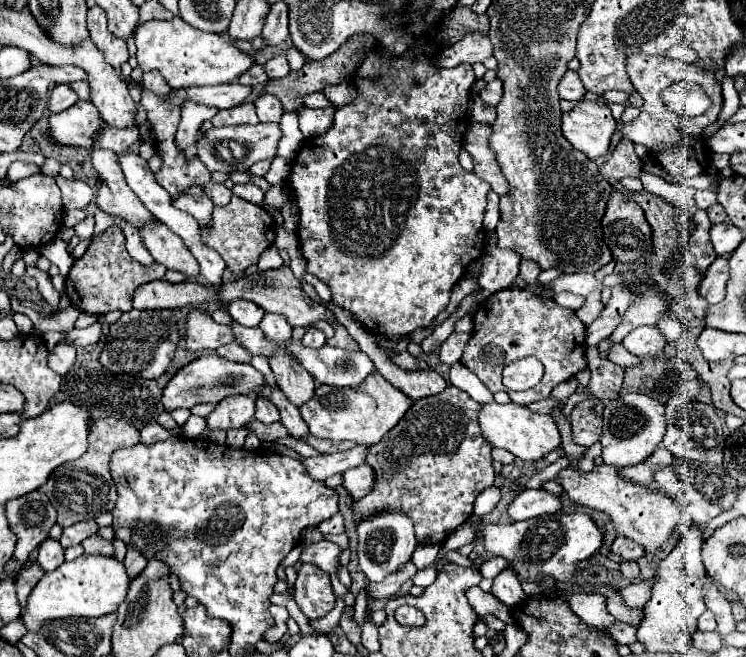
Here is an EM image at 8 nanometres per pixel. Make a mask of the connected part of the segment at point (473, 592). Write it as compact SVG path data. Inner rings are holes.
M471 587L467 591L467 599L471 603L471 607L479 613L479 615L495 615L497 619L501 619L503 623L515 623L511 609L501 603L495 595L485 593L481 587Z

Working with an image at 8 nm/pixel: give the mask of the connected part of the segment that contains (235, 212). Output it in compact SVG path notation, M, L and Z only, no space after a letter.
M233 195L231 203L225 207L215 207L211 229L203 235L205 243L213 247L223 261L227 263L229 271L245 271L249 265L255 265L259 255L273 245L275 241L275 223L263 207L257 207L245 199Z

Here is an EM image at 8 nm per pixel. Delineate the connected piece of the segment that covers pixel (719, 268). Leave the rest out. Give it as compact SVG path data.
M717 257L713 265L707 269L705 279L699 285L699 295L709 303L719 303L725 299L725 283L729 279L729 267L725 257Z

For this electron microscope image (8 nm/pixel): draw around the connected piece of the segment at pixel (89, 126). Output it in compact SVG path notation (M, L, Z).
M77 101L67 111L49 117L51 137L61 145L79 145L93 149L95 137L103 131L103 119L91 101Z

